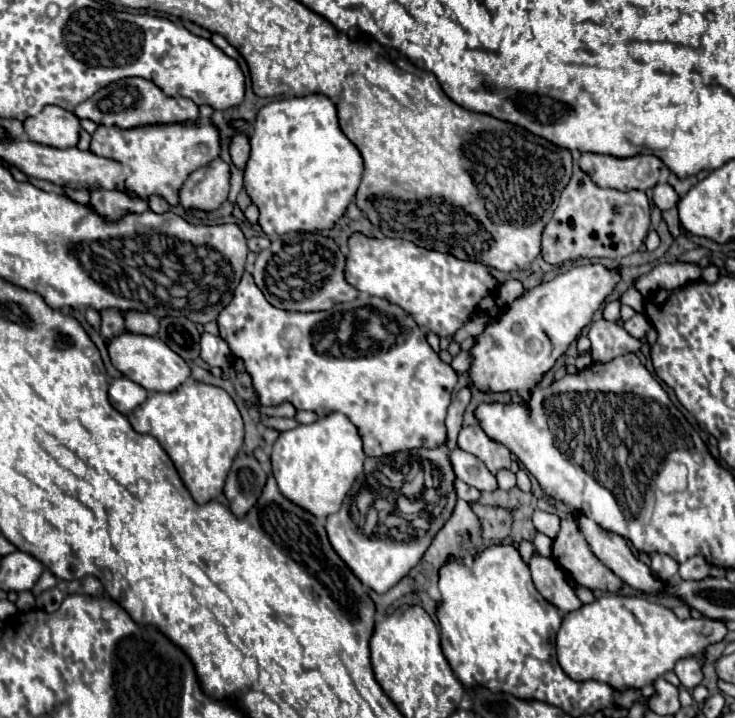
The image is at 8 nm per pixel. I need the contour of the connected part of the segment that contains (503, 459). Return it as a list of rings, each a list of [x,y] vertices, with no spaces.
[[[480,426],[462,428],[458,436],[458,446],[480,458],[486,468],[510,468],[510,450],[490,440]]]

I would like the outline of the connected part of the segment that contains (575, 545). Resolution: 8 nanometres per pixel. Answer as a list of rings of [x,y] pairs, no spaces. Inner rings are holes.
[[[570,518],[560,520],[560,532],[554,538],[552,556],[558,558],[558,566],[584,588],[616,594],[624,586],[624,582],[592,554],[584,534]]]

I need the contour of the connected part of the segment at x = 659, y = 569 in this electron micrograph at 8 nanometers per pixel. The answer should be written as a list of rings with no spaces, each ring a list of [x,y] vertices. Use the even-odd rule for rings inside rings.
[[[652,554],[650,568],[664,580],[678,578],[678,562],[672,560],[672,556],[668,554]]]

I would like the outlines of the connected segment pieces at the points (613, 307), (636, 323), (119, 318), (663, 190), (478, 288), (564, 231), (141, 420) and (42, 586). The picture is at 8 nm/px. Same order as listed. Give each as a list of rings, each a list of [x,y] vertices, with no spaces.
[[[612,300],[612,302],[606,304],[604,320],[610,320],[610,322],[618,322],[620,320],[620,302],[618,300]]]
[[[634,314],[630,320],[624,322],[624,330],[626,330],[630,336],[642,340],[644,334],[650,330],[650,322],[646,320],[644,314]]]
[[[104,310],[104,312],[100,312],[100,316],[102,316],[100,334],[106,340],[112,340],[112,338],[116,338],[116,336],[120,336],[124,332],[124,316],[122,316],[122,312],[118,312],[118,310]]]
[[[660,182],[660,184],[656,184],[656,188],[654,188],[654,196],[652,196],[652,200],[654,200],[654,204],[656,204],[658,208],[668,210],[668,208],[676,206],[680,198],[678,198],[678,194],[674,192],[674,188],[672,188],[670,184]]]
[[[354,232],[348,238],[344,276],[358,292],[384,298],[404,308],[420,328],[440,338],[456,334],[456,330],[470,322],[478,302],[498,290],[498,280],[480,262],[456,260],[456,256],[444,256],[442,252],[408,244],[408,240],[392,240],[386,236],[368,238],[362,232]]]
[[[576,168],[568,186],[564,188],[560,196],[560,204],[554,210],[552,220],[546,224],[544,234],[542,234],[542,258],[548,264],[562,264],[568,260],[578,260],[578,258],[610,258],[610,260],[620,260],[636,250],[642,248],[644,238],[648,234],[650,226],[650,202],[648,196],[640,190],[632,192],[620,192],[614,188],[600,188],[598,184],[592,184],[592,178]]]
[[[186,380],[176,392],[152,392],[144,404],[128,414],[128,420],[136,432],[150,434],[160,442],[198,504],[206,504],[222,492],[232,460],[244,440],[242,416],[222,388]]]
[[[44,570],[44,572],[42,572],[42,576],[40,576],[40,580],[36,582],[36,586],[32,588],[32,592],[38,596],[40,592],[50,590],[50,588],[54,588],[54,586],[56,586],[56,576],[52,576],[52,572]]]

